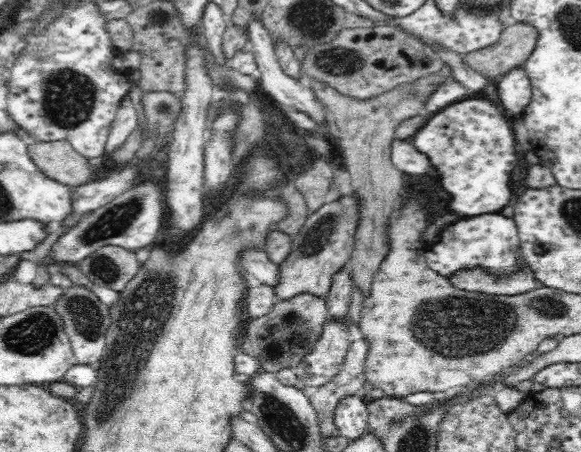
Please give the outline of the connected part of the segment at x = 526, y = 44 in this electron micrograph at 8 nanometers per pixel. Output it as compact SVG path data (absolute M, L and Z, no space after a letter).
M513 22L503 29L497 42L464 55L468 66L489 79L498 79L511 68L522 66L535 48L535 27Z

